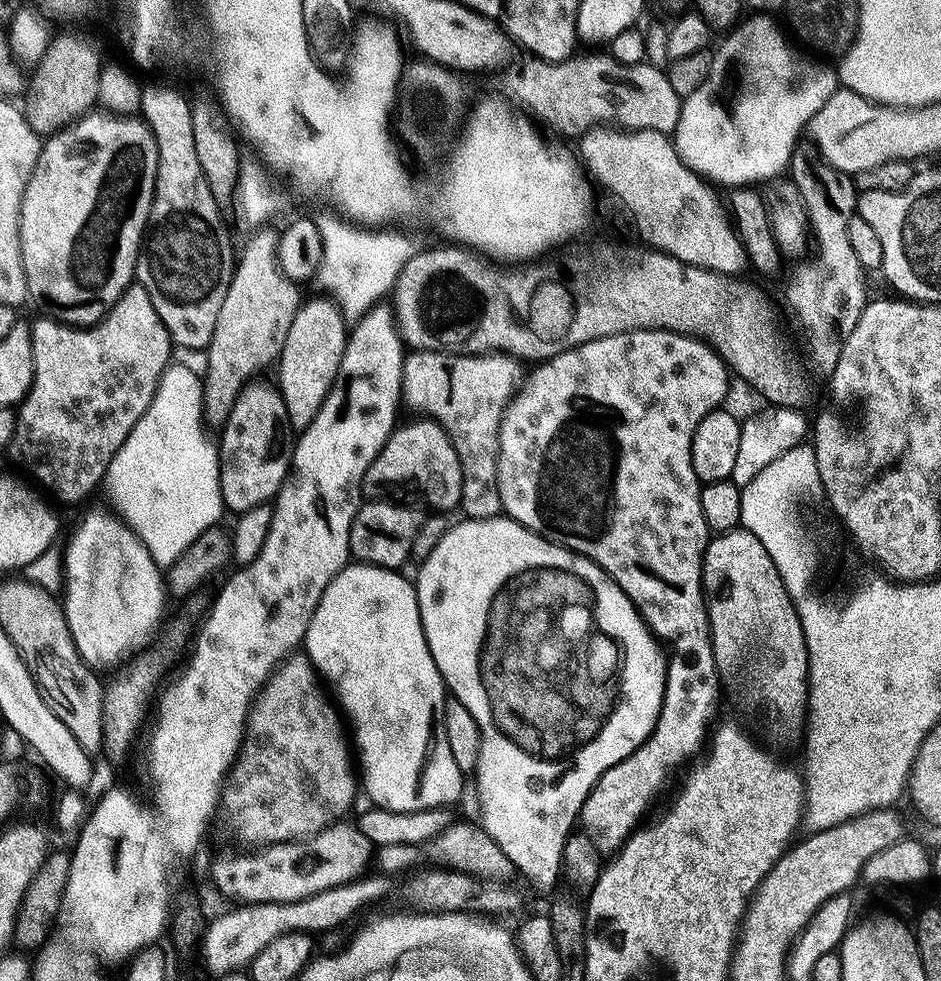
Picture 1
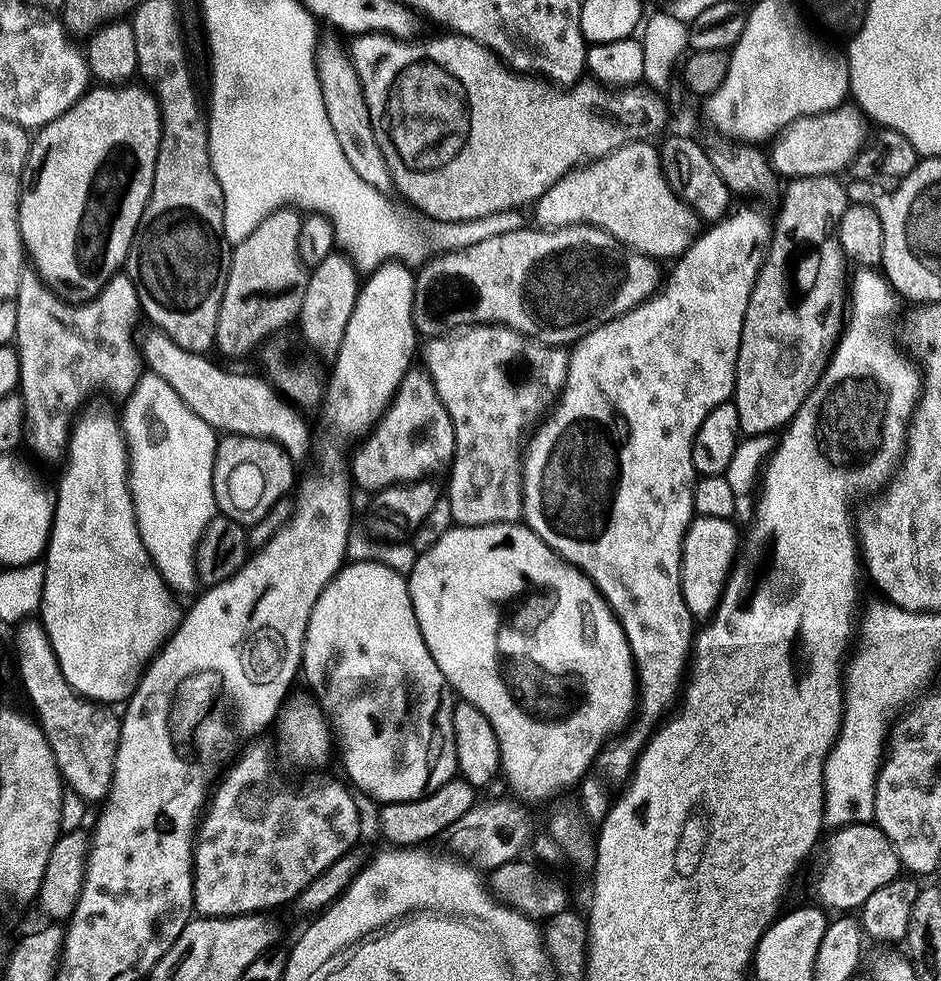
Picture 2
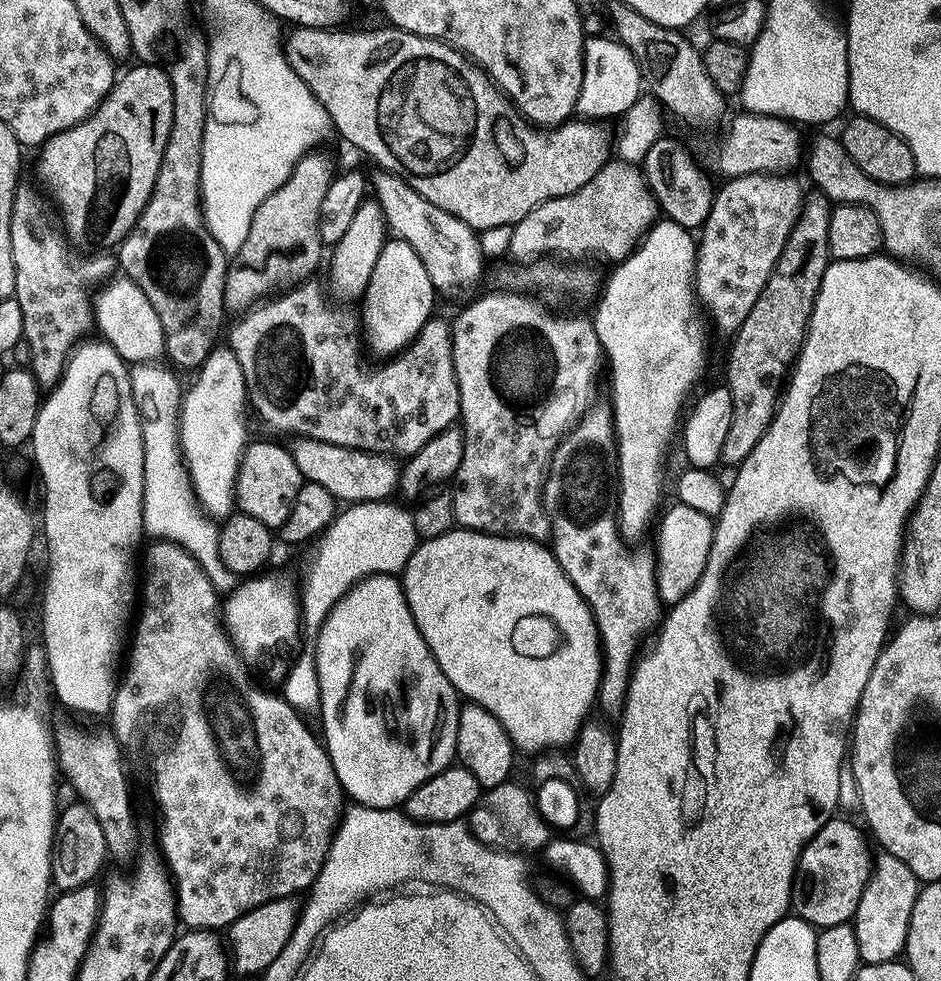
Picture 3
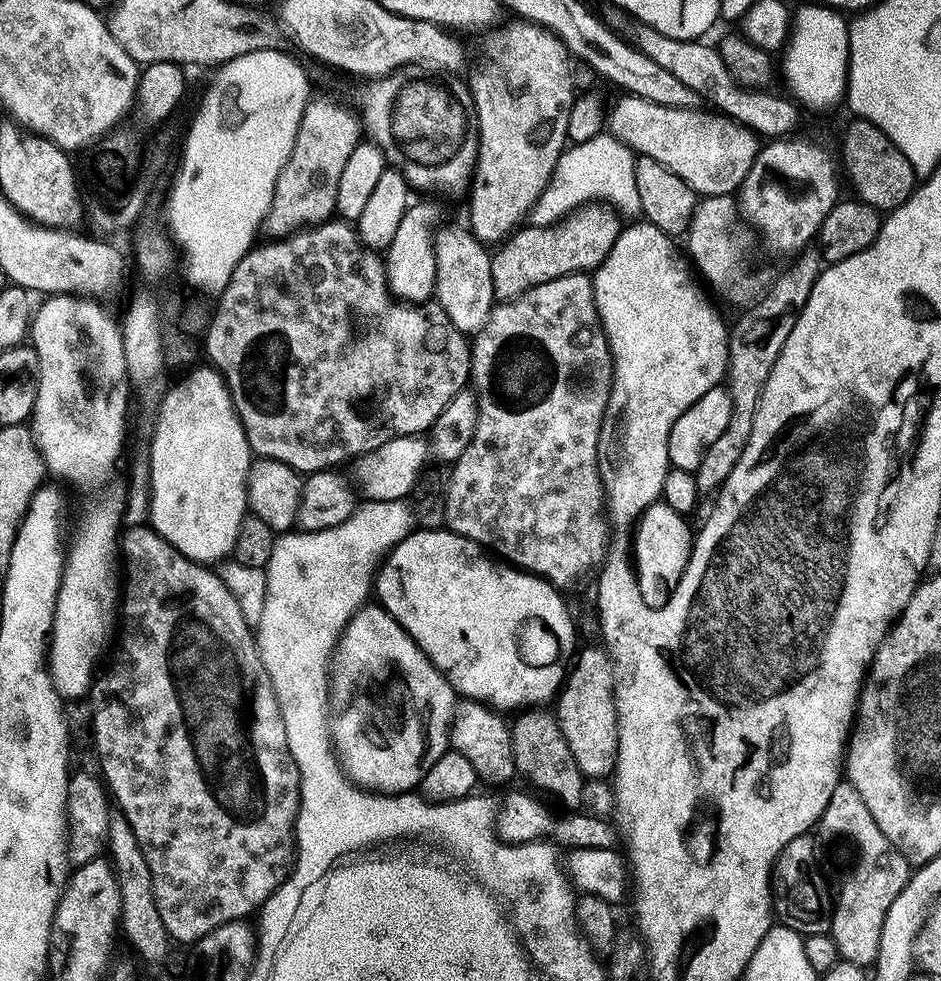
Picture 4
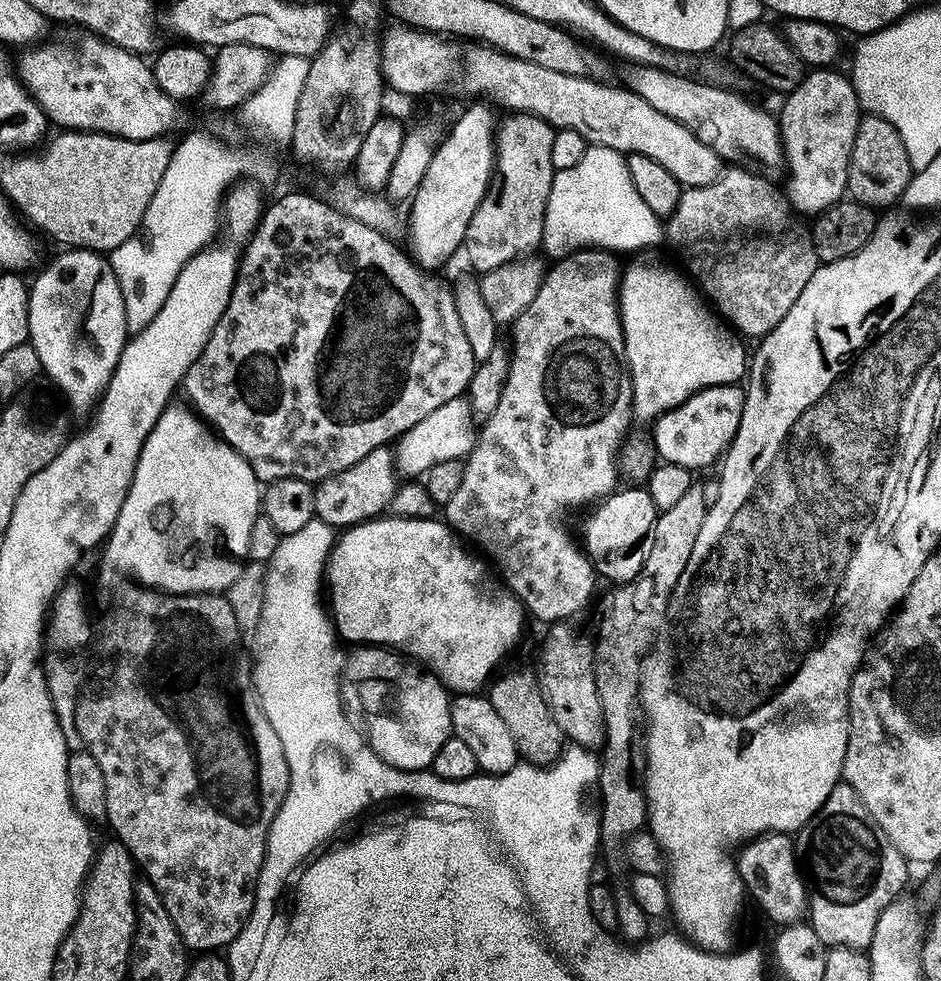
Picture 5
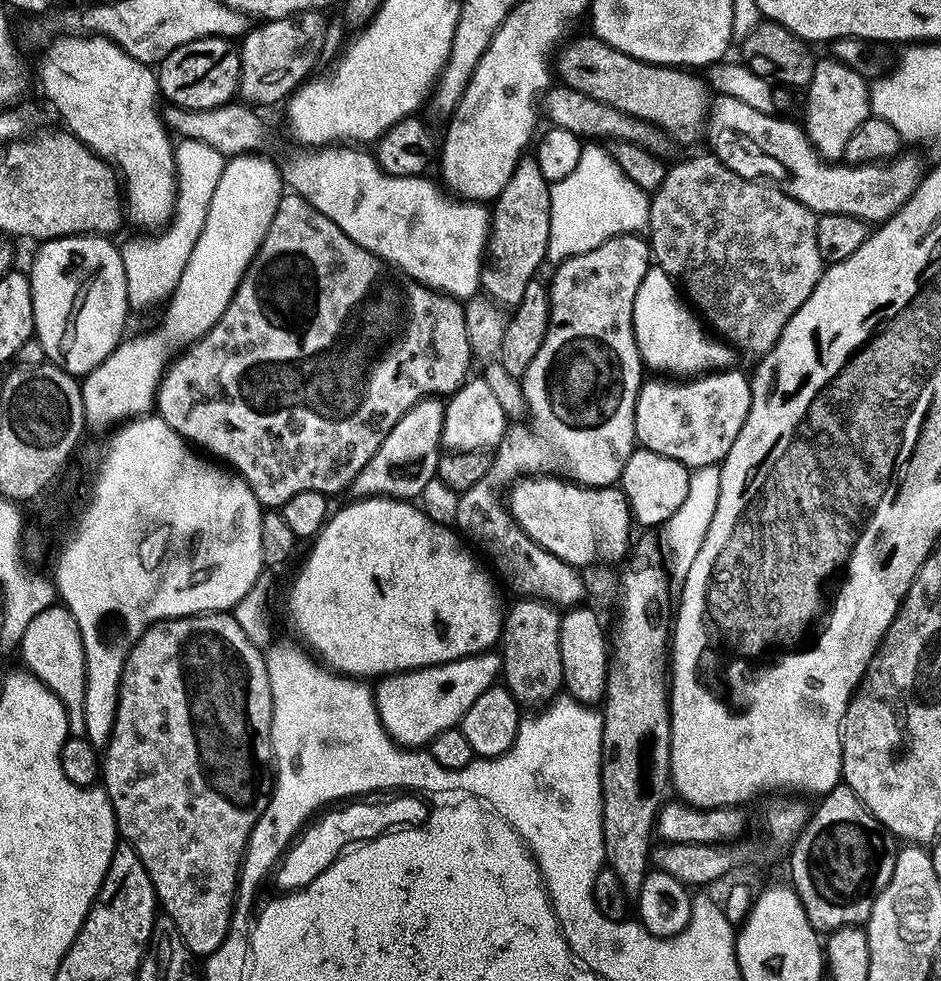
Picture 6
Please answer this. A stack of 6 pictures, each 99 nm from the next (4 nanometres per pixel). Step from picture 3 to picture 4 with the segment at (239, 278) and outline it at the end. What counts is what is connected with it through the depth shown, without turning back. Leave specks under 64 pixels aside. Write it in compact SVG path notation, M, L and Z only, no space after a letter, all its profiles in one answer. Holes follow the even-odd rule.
M313 95L308 101L308 105L303 108L302 122L298 126L298 138L294 138L294 150L290 150L290 158L286 158L286 166L282 166L282 174L278 174L278 182L274 186L274 198L272 199L272 205L267 214L264 215L264 222L262 225L263 231L272 238L279 238L287 236L289 232L297 231L305 226L311 226L314 224L321 224L325 220L329 219L336 211L336 198L338 196L338 181L342 178L342 166L346 166L346 161L350 158L350 154L354 150L356 144L361 143L362 140L362 125L360 117L355 111L352 112L343 104L340 100L335 100L332 96L316 96Z

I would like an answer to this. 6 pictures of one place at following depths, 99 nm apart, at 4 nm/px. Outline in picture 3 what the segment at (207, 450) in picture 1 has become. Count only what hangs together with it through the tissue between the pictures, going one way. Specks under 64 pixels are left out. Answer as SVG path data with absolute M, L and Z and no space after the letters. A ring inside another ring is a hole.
M149 362L133 364L130 368L130 386L140 411L144 443L144 530L149 537L182 546L195 558L198 566L202 566L217 593L227 594L236 588L238 577L226 570L226 562L218 558L220 529L202 514L196 494L192 491L192 481L188 479L188 470L180 455L182 384L180 388L175 371L172 373L162 365L160 362Z

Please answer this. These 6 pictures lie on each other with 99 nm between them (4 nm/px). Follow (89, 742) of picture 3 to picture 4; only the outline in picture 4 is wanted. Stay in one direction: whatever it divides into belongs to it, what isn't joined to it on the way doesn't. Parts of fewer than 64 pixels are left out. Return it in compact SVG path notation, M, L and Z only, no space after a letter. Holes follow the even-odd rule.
M119 814L110 818L110 834L108 835L107 855L116 869L118 890L120 891L120 928L136 952L148 964L160 964L168 956L170 937L166 926L162 926L162 918L158 914L158 906L154 906L154 878L150 878L150 866L146 866L146 858L142 855L142 846L138 846L138 838L134 838L134 830L130 830L130 822Z

